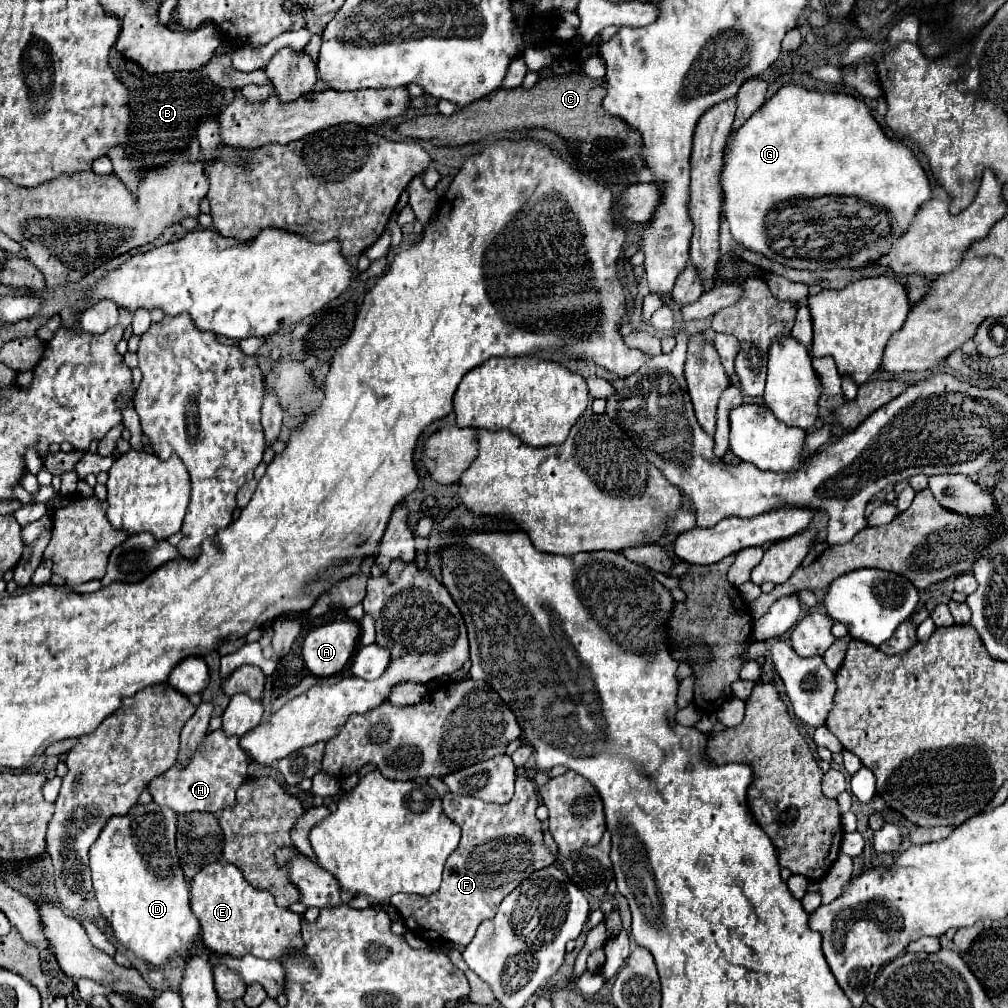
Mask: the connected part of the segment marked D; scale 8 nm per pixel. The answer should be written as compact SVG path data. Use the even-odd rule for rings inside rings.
M156 803L138 805L128 811L124 817L112 817L104 831L100 833L100 839L90 847L90 871L92 871L92 883L96 891L96 901L100 907L100 915L110 927L114 939L124 945L128 951L132 951L136 957L144 959L152 969L166 969L172 965L174 957L182 957L184 961L194 955L208 955L210 965L226 965L230 971L242 977L246 985L260 983L268 997L278 997L284 987L284 971L278 961L266 961L252 955L234 959L230 955L216 955L214 951L206 949L202 943L200 923L190 911L190 885L180 869L178 855L176 855L176 813L160 807Z

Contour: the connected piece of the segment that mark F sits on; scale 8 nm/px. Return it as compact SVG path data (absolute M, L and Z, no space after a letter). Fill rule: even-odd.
M518 777L516 793L510 803L494 805L466 795L444 795L444 813L460 825L462 839L458 849L448 857L442 887L430 897L396 893L390 903L400 911L404 925L420 939L442 939L466 947L484 919L496 915L496 907L512 893L522 879L540 867L554 863L542 841L542 825L536 819L536 787L528 777Z

